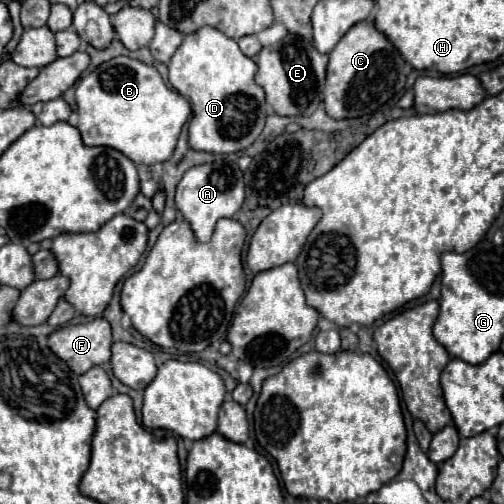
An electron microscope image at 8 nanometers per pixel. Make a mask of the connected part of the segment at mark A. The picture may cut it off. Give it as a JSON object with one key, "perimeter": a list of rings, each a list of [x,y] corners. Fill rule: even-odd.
{"perimeter":[[[216,161],[192,167],[184,173],[176,189],[176,207],[192,225],[198,241],[210,241],[214,225],[222,217],[232,217],[244,201],[244,177],[236,163]]]}

